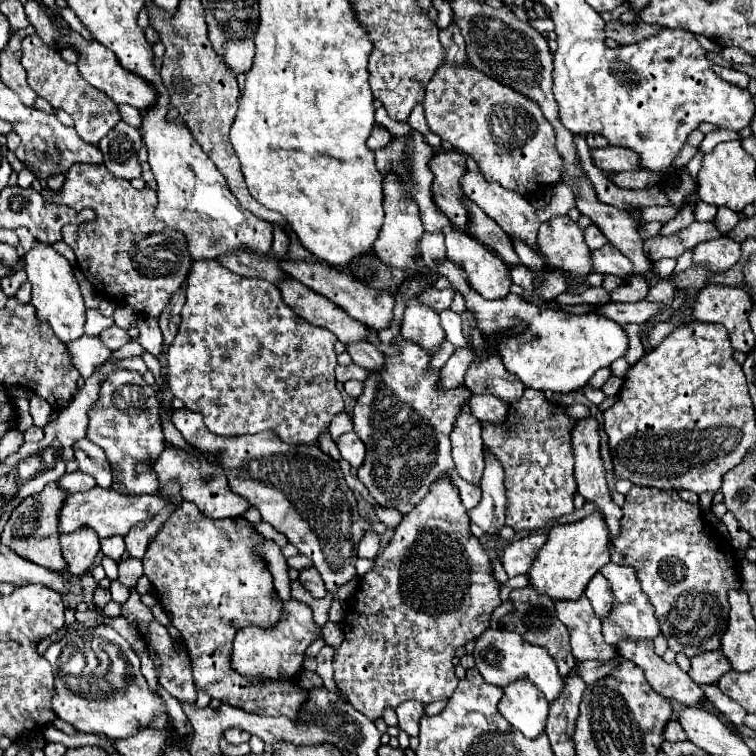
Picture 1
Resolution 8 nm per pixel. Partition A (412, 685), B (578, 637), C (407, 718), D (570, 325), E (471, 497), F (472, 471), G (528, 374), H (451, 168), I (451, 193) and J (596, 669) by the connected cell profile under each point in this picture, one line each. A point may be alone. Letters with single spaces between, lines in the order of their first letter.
A
B
C
D G
E
F
H I
J

